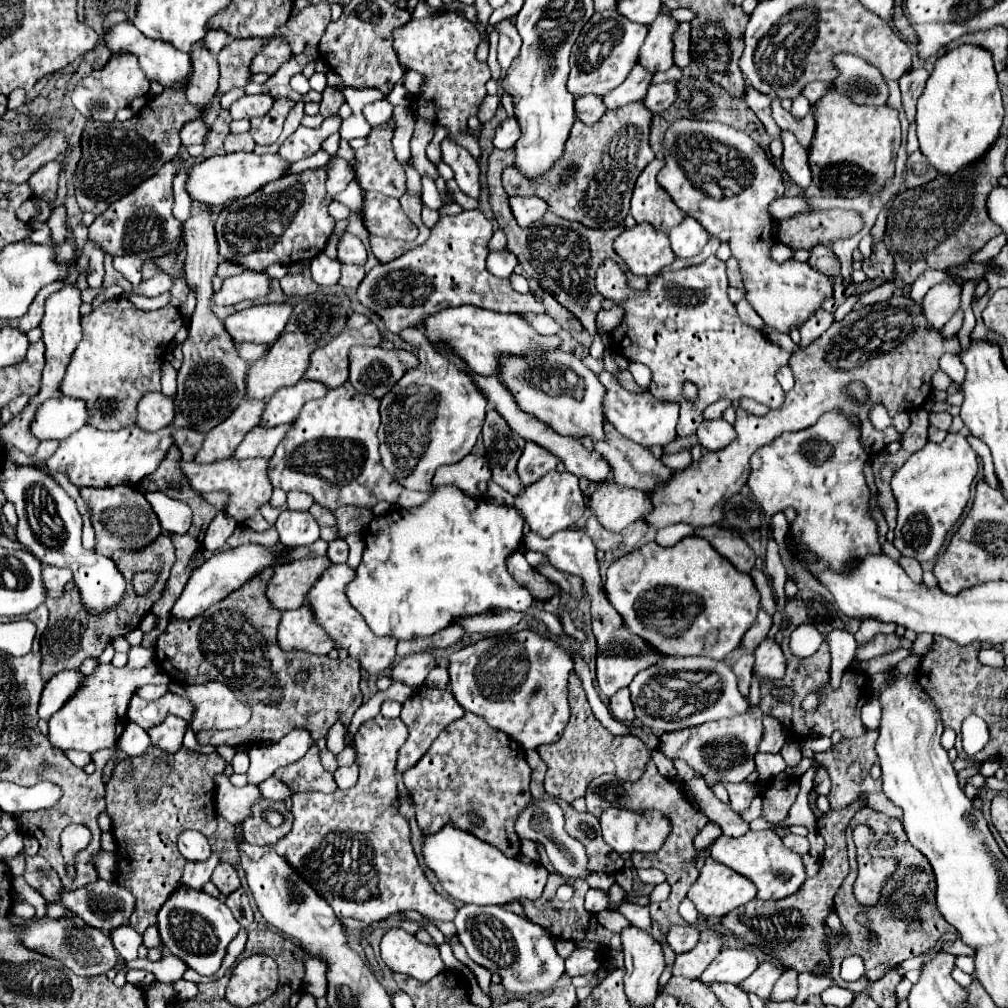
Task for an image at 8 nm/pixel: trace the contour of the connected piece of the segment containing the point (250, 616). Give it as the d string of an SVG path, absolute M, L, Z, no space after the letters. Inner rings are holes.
M263 569L259 575L251 577L247 583L243 583L237 591L227 595L223 601L219 601L213 609L207 609L207 613L191 619L191 621L169 621L165 633L159 635L155 645L155 659L161 665L161 669L167 669L167 675L173 681L197 685L203 681L219 681L229 685L241 701L247 701L253 709L251 721L241 729L231 731L211 731L211 733L199 733L197 741L199 745L253 745L263 741L279 741L285 737L293 727L305 727L311 731L311 737L323 739L327 731L333 727L333 723L339 719L345 727L349 727L353 713L361 707L363 697L359 691L359 663L351 657L347 659L331 659L329 655L311 655L303 651L283 651L277 643L277 629L281 621L279 609L271 605L267 599L267 583L273 577L273 569ZM299 669L309 671L309 679L303 685L293 683L293 675Z

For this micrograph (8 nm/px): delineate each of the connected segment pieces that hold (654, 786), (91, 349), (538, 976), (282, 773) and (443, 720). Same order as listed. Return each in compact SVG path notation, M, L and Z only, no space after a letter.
M651 761L647 765L647 771L645 775L635 781L635 783L627 783L627 781L621 781L619 777L615 775L601 775L597 779L591 781L591 785L587 787L587 795L585 795L585 801L587 801L587 811L595 817L599 817L599 809L607 809L607 807L617 807L617 809L629 809L629 811L661 811L667 821L669 821L669 827L671 827L671 833L669 837L665 839L663 847L659 851L653 851L653 853L633 853L631 855L631 861L635 867L657 867L661 869L665 875L667 875L667 883L671 885L671 893L667 897L667 901L663 903L651 903L649 909L651 909L651 919L653 919L653 931L651 935L653 937L665 937L669 925L675 925L675 923L685 923L677 911L679 903L687 897L691 885L697 881L697 869L695 865L691 863L693 857L697 857L697 851L693 849L693 837L707 825L707 817L695 809L691 805L691 801L685 797L685 791L681 789L683 785L673 781L673 779L667 779L663 775L657 773L657 767L655 763Z
M117 297L105 301L89 315L81 317L83 339L71 357L63 379L63 395L87 401L91 409L89 425L115 431L135 423L137 403L147 391L161 391L163 351L181 329L183 319L175 307L141 311L129 299Z
M463 905L455 917L457 937L467 949L467 955L491 973L499 973L505 991L515 995L551 993L559 977L565 973L565 961L555 949L551 931L497 905L479 907Z
M317 743L311 745L309 753L273 773L279 781L287 783L295 793L311 793L311 791L321 791L321 793L333 793L337 789L335 779L329 771L323 769L319 761L319 749Z
M419 687L419 691L403 703L403 711L401 711L401 721L405 723L405 727L409 729L409 737L407 741L401 745L399 749L399 757L397 757L397 771L403 773L407 771L411 765L415 765L415 761L419 761L419 757L429 749L429 745L435 741L435 737L455 719L463 717L463 707L455 701L455 697L451 695L449 689L429 689L429 687Z

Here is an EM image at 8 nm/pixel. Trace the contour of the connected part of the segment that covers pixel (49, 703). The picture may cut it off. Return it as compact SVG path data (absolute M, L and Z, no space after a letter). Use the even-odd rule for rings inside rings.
M65 669L57 673L51 681L45 683L41 701L39 701L39 717L49 721L55 711L59 711L83 685L85 675L77 669Z

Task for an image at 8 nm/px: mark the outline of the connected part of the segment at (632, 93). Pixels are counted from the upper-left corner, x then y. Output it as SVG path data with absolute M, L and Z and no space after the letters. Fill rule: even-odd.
M635 65L635 69L629 73L629 77L619 87L615 87L611 93L607 93L603 97L607 109L623 107L629 101L641 101L651 85L651 79L653 79L651 71L647 71L643 65Z

